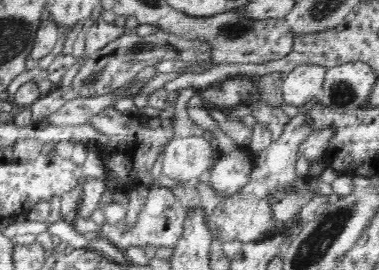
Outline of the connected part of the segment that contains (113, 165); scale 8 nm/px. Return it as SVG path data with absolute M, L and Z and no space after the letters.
M114 105L105 107L89 119L90 125L108 138L99 152L104 161L104 174L100 179L117 183L116 197L122 192L131 192L136 188L136 179L141 172L149 173L156 163L158 155L174 137L174 120L168 114L143 113L141 115L123 115Z

